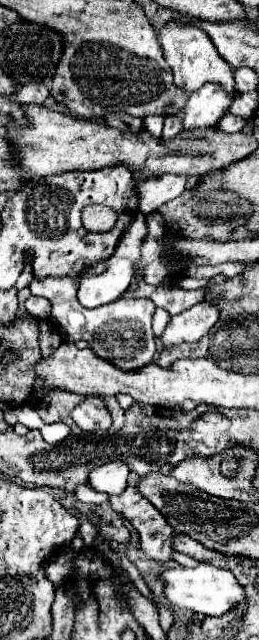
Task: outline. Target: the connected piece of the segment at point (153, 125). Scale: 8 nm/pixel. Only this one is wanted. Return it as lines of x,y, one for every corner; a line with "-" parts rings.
146,116
144,118
144,126
150,134
160,136
162,134
162,116

